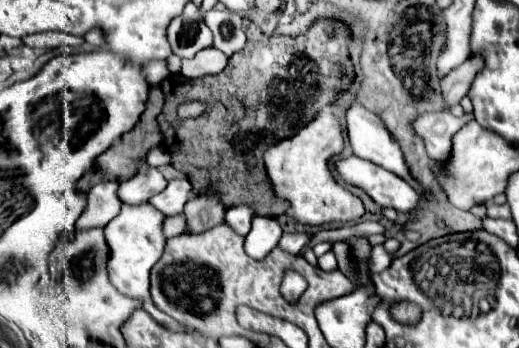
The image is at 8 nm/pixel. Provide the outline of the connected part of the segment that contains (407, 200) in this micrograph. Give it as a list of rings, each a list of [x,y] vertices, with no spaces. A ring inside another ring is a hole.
[[[354,154],[336,160],[334,166],[346,184],[364,190],[378,206],[394,208],[404,214],[416,208],[418,192],[394,172]]]

